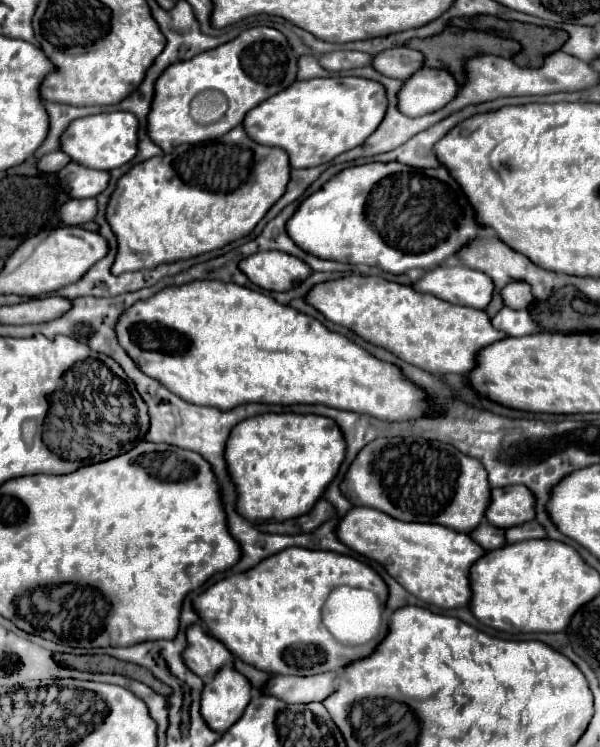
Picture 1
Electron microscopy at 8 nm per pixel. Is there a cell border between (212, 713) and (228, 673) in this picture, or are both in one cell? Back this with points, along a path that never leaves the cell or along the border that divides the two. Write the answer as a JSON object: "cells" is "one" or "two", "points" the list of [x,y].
{"cells":"one","points":[[215,713],[222,691]]}

